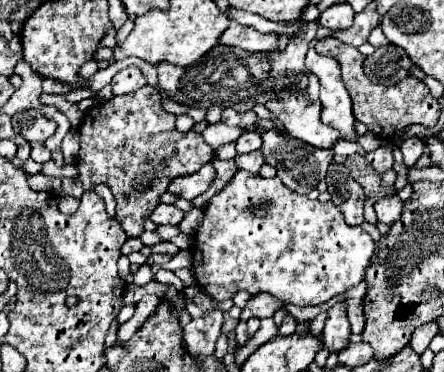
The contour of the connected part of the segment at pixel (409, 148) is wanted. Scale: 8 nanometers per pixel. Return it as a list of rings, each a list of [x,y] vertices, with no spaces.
[[[410,137],[410,139],[406,139],[406,141],[400,145],[400,151],[402,151],[402,155],[404,155],[404,165],[406,165],[406,167],[414,167],[416,161],[420,159],[422,151],[424,151],[424,145],[422,145],[422,141],[420,141],[418,137]]]

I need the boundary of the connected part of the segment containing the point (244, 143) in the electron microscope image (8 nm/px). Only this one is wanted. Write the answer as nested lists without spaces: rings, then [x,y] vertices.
[[[242,133],[242,135],[238,137],[238,141],[236,141],[236,151],[238,151],[238,155],[242,155],[242,153],[252,153],[252,151],[256,151],[256,149],[260,149],[260,147],[262,147],[262,139],[260,139],[258,133]]]

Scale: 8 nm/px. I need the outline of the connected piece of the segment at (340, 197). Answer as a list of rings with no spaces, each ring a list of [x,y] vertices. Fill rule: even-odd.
[[[330,163],[326,173],[328,193],[332,195],[332,203],[344,213],[348,225],[364,223],[364,191],[350,177],[350,171],[344,165]]]

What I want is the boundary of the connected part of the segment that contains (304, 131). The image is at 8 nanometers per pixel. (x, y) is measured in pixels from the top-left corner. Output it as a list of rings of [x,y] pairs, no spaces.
[[[306,21],[304,29],[298,31],[298,35],[290,37],[290,43],[284,51],[270,55],[270,61],[274,65],[270,79],[276,83],[276,97],[280,97],[280,101],[272,99],[266,103],[266,107],[274,115],[278,115],[278,119],[284,123],[288,135],[292,135],[308,145],[314,145],[318,149],[332,149],[340,139],[344,139],[344,135],[320,121],[320,99],[318,99],[320,83],[318,83],[316,75],[310,73],[310,77],[308,77],[308,69],[304,65],[308,43],[316,37],[316,31],[318,31],[318,21]]]

